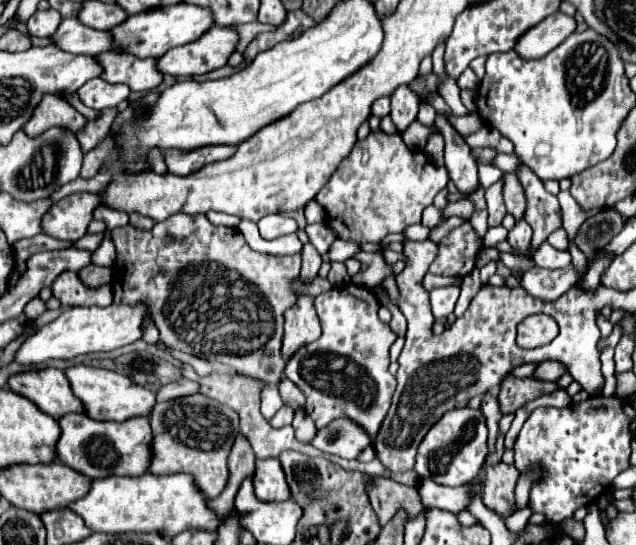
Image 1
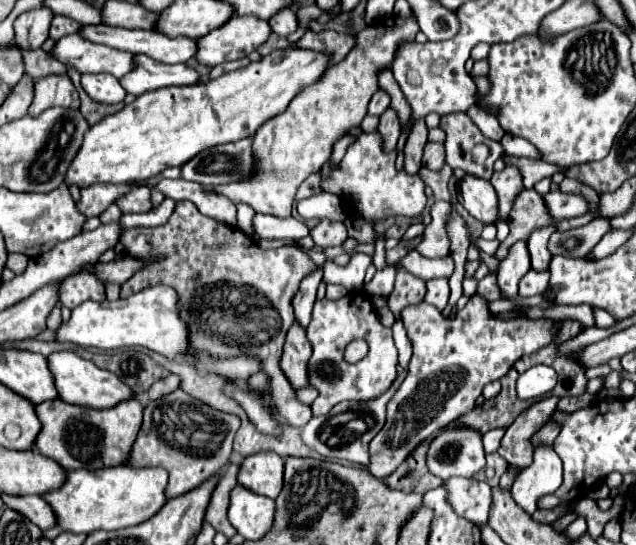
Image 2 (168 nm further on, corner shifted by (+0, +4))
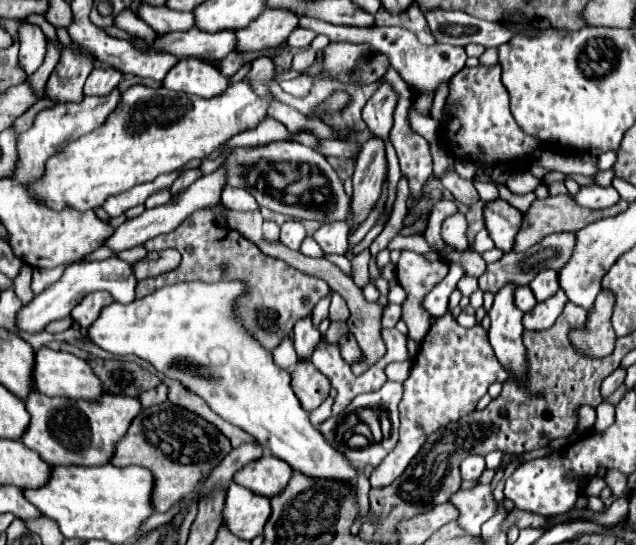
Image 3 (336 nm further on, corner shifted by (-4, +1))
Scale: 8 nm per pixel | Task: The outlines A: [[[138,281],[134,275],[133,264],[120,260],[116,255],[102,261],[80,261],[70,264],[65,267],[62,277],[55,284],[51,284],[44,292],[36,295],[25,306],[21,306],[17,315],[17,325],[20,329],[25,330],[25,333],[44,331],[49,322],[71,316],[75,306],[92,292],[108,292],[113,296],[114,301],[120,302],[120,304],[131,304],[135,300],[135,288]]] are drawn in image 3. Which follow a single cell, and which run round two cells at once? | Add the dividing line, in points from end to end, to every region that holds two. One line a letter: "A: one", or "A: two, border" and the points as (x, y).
A: one

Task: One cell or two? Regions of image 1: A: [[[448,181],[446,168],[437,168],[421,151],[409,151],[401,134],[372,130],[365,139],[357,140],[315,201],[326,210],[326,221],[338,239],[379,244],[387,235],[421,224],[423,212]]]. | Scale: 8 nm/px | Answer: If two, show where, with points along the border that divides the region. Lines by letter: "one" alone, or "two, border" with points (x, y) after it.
A: one

